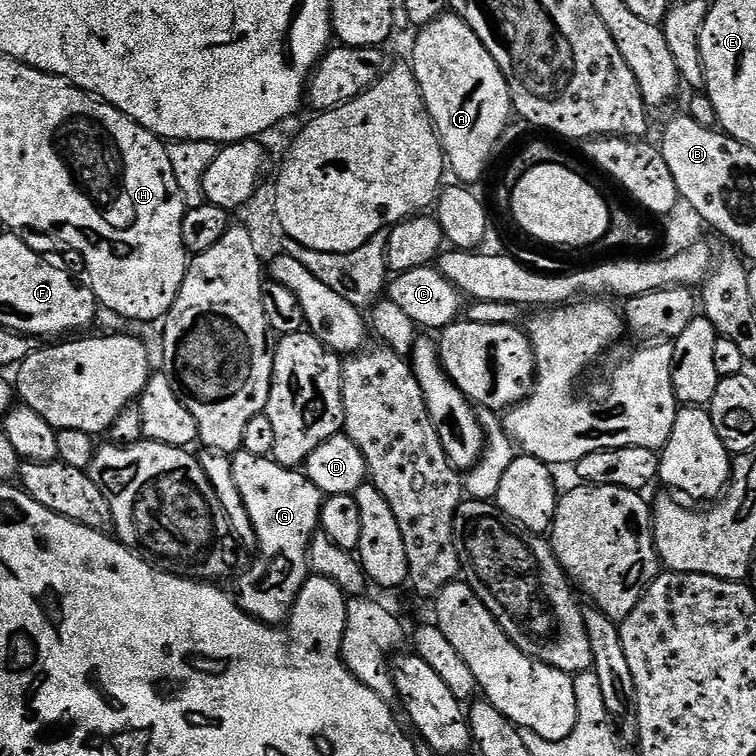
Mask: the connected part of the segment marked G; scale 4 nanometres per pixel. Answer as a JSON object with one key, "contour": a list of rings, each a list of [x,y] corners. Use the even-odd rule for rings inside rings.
{"contour":[[[241,450],[232,456],[232,465],[234,482],[238,482],[238,494],[242,494],[242,502],[250,514],[250,522],[256,531],[258,551],[255,553],[256,561],[248,569],[245,567],[235,577],[236,585],[230,588],[230,595],[232,601],[247,616],[253,616],[265,626],[280,626],[291,616],[292,607],[296,604],[296,595],[300,593],[305,580],[310,575],[308,547],[320,527],[320,511],[326,497],[318,490],[318,486],[314,486],[314,482],[310,482],[310,478],[303,471],[284,468],[276,460],[267,456],[255,456]]]}

